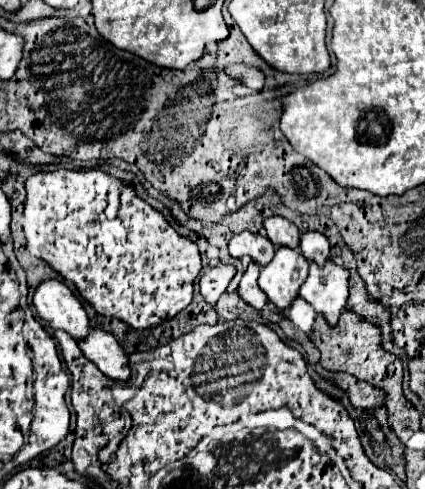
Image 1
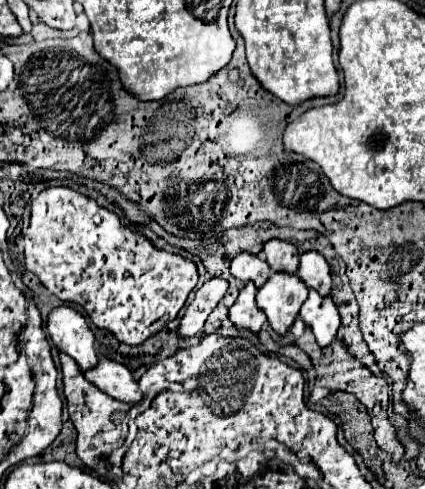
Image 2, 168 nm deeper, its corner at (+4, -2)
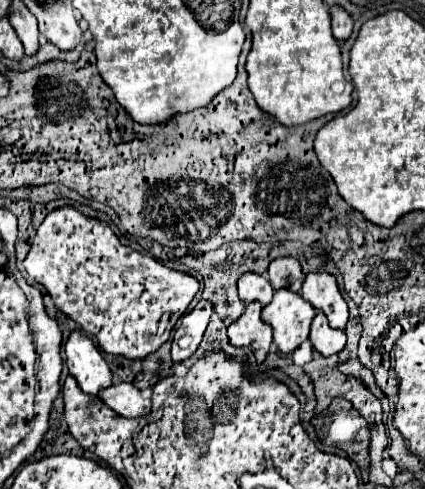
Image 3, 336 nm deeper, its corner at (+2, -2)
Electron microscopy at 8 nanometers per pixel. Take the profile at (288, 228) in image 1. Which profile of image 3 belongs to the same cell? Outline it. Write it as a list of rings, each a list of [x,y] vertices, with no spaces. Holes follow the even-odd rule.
[[[280,256],[270,262],[268,276],[274,288],[290,288],[294,292],[300,292],[304,274],[300,268],[300,262],[292,256]]]

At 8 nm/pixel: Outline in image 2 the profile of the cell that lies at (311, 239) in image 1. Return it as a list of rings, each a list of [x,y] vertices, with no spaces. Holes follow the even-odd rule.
[[[306,252],[300,256],[300,268],[298,278],[312,290],[320,292],[320,296],[330,296],[332,290],[332,278],[328,262],[318,252]]]

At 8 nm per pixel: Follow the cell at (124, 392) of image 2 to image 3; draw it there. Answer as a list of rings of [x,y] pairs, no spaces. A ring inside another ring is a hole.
[[[120,382],[120,384],[112,384],[108,388],[102,388],[98,392],[98,396],[102,398],[102,402],[112,408],[114,412],[118,412],[120,416],[126,418],[136,418],[142,414],[150,412],[150,400],[146,400],[142,396],[142,392],[130,384],[130,382]]]

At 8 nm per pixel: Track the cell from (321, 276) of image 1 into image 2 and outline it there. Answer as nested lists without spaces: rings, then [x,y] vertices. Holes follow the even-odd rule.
[[[310,290],[308,300],[304,302],[304,306],[300,310],[300,318],[304,320],[306,326],[312,328],[320,348],[326,348],[336,338],[336,332],[340,326],[340,316],[338,316],[338,308],[330,296],[322,298],[316,290]]]

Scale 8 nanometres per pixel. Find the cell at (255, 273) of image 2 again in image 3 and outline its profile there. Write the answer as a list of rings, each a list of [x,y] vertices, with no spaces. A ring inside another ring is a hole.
[[[244,272],[240,278],[238,278],[238,294],[244,302],[250,302],[250,300],[258,300],[262,306],[270,302],[270,296],[272,296],[274,288],[268,280],[266,274],[258,274],[258,272]]]

